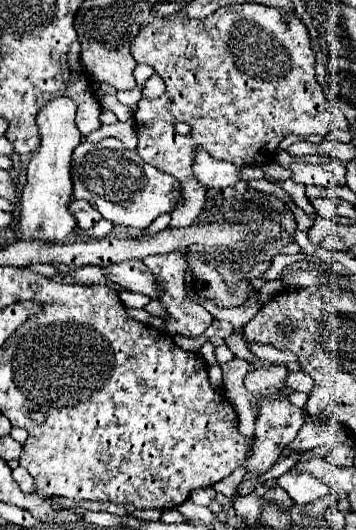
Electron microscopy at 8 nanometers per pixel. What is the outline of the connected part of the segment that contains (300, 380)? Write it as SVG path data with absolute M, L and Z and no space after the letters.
M289 371L287 379L285 379L285 387L309 393L313 389L313 379L309 375L305 375L303 371Z

